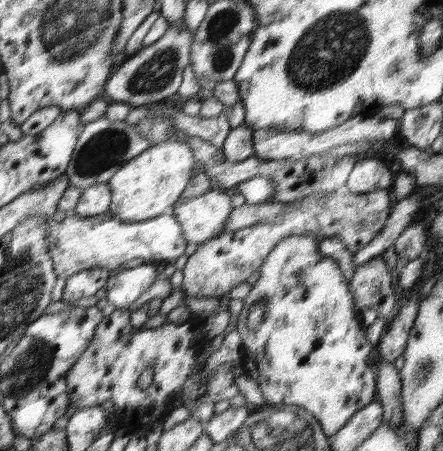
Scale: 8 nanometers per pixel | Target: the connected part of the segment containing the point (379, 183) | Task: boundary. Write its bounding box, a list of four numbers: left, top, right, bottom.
[344,155,393,194]

